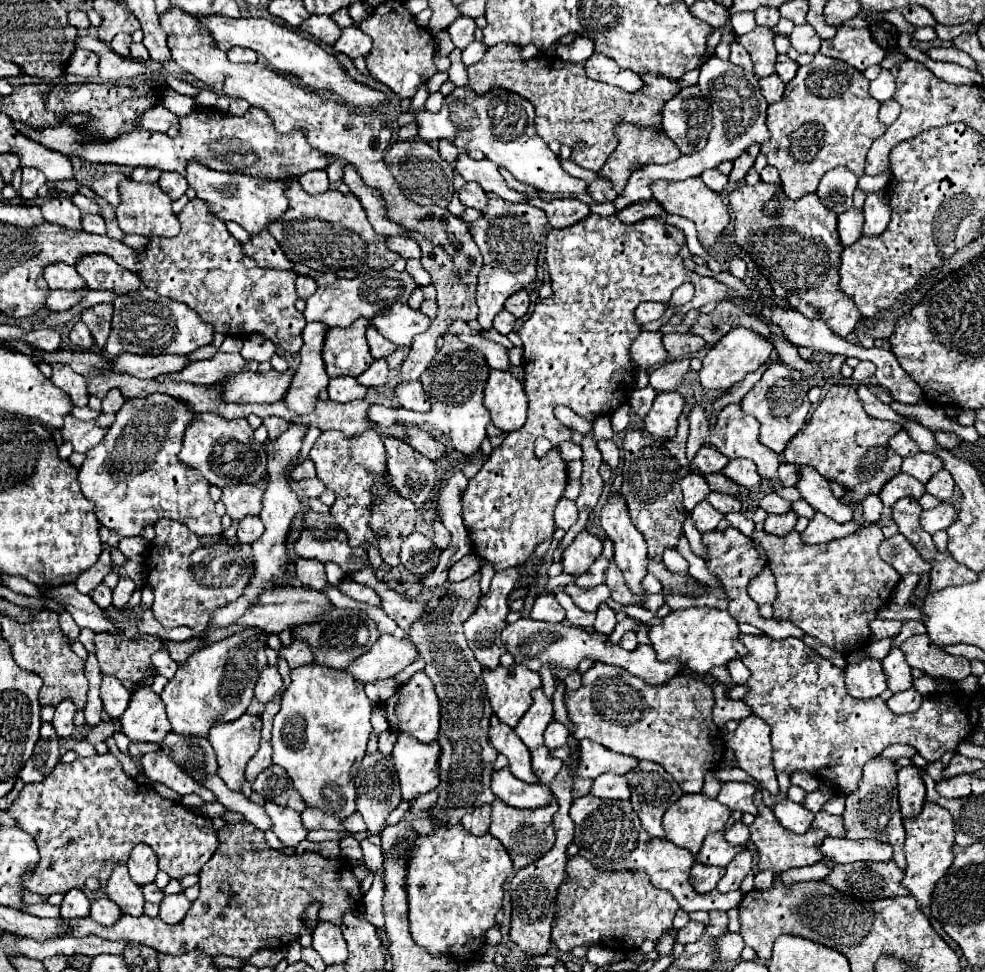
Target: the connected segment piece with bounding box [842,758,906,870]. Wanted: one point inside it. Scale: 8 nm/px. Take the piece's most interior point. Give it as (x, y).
(872, 811)

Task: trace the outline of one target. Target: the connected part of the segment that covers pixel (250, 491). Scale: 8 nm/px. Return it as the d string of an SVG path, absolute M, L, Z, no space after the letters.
M240 484L222 490L222 504L226 506L226 514L234 522L242 522L246 516L258 516L262 510L264 492L258 486Z

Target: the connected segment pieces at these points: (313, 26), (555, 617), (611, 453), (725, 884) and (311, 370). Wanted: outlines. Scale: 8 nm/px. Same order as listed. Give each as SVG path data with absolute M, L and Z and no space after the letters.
M310 16L302 22L300 30L312 34L314 38L318 38L326 44L334 44L334 40L338 40L338 32L340 32L340 28L336 26L336 22L330 16Z
M540 594L530 610L532 620L544 620L544 622L564 622L564 608L554 600L552 594Z
M598 440L596 446L598 446L602 458L606 460L606 464L610 464L612 468L618 468L618 460L620 460L618 446L616 446L612 440Z
M744 848L742 852L738 852L734 856L734 860L726 866L726 874L724 878L718 882L716 890L726 894L726 892L732 892L732 890L738 890L740 888L740 882L748 876L750 872L750 866L752 866L752 854L748 848Z
M308 322L302 330L302 348L298 352L300 364L292 374L290 388L284 394L284 404L296 414L310 414L320 400L320 390L328 386L326 364L322 358L324 340L330 326L322 322Z

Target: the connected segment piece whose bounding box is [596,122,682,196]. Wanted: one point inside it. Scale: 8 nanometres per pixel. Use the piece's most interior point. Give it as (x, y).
(637, 145)

